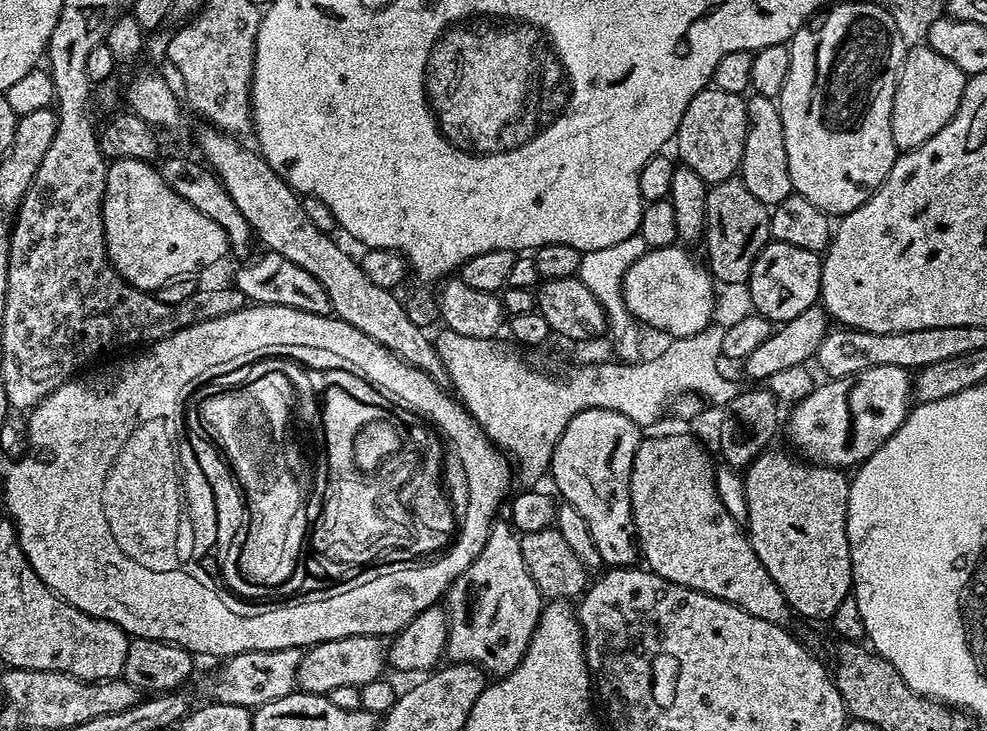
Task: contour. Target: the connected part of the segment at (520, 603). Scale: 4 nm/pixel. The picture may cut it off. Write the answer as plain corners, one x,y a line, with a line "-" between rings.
493,523
490,534
486,538
486,546
482,546
482,554
478,554
478,558
470,562
470,566
452,583
446,593
447,659
458,664
476,664
484,669
485,673
496,678
508,676
514,670
514,666
522,662
530,646
530,638
538,626
542,607
542,597
538,586
534,578
530,578
526,570
526,562
522,558
520,536
514,531
511,523
500,523

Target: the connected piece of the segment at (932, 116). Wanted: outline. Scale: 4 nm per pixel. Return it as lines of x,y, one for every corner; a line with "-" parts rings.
927,46
909,47
894,90
892,107
892,137
897,149
901,153
911,152
934,138
960,109
967,85
968,76
958,70
950,58
942,58
942,54

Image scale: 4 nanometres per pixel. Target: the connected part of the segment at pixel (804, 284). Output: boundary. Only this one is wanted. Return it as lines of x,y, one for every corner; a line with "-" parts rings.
781,240
765,244
750,270
747,286
755,311
777,325
790,318
798,318
802,310
817,307
822,286
822,256
819,252
802,250

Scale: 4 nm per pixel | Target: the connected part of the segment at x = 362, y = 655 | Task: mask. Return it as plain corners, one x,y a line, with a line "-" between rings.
378,636
338,638
334,642
315,644
301,655
296,687
302,692
323,696
337,686
354,686
360,689
366,682
374,682
385,675
386,648

